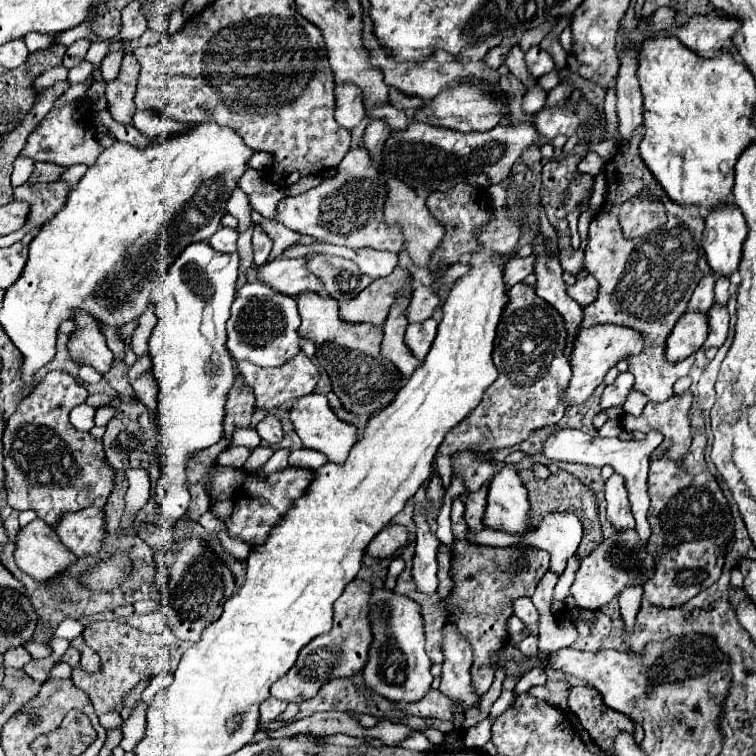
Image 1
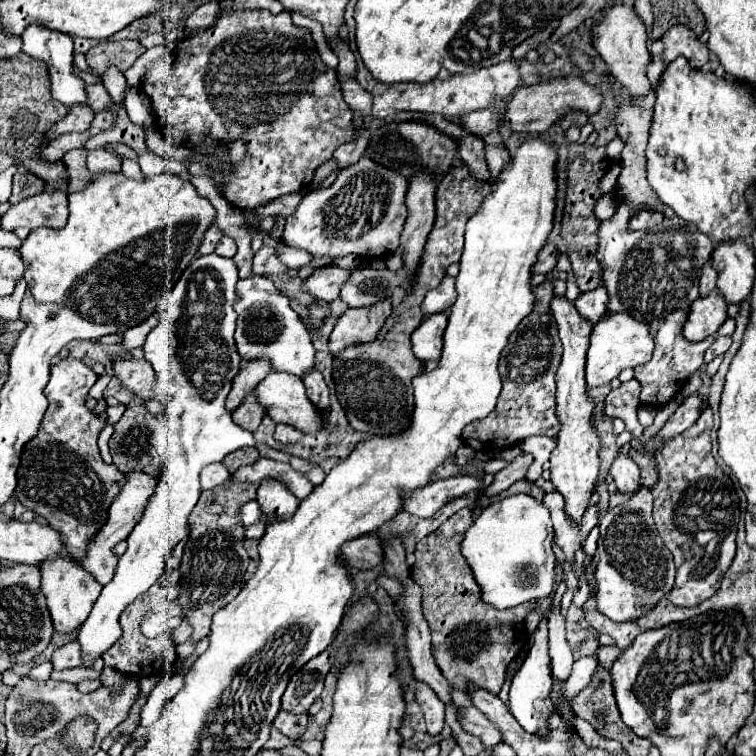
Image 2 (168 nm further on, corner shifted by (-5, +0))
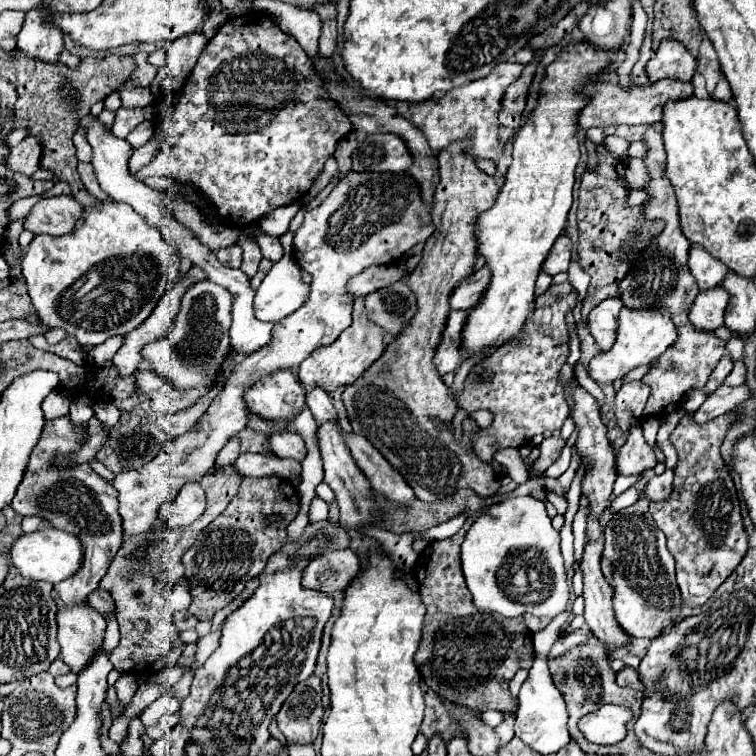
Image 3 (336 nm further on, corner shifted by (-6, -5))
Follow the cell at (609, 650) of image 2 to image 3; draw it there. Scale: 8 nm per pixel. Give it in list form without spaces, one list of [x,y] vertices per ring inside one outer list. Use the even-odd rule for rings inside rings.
[[[623,668],[619,674],[617,674],[617,684],[623,686],[623,688],[633,688],[633,690],[639,690],[639,692],[647,692],[643,690],[643,684],[639,682],[639,674],[633,670],[633,668]]]

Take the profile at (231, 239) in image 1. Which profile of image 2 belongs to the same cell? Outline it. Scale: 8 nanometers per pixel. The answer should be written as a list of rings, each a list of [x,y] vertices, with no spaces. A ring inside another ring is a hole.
[[[222,237],[220,243],[216,245],[216,253],[222,257],[234,257],[236,255],[236,243],[230,237]]]

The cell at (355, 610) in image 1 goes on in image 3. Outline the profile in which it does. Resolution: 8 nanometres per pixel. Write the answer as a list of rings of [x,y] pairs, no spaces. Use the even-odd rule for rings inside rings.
[[[311,676],[307,682],[299,682],[299,686],[295,686],[283,704],[283,710],[277,714],[277,724],[287,738],[287,744],[307,744],[315,742],[323,714],[321,682]]]

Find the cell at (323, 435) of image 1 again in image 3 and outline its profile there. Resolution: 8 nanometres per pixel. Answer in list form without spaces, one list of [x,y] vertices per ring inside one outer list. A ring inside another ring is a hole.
[[[277,370],[271,378],[261,378],[245,394],[247,408],[265,420],[293,422],[293,414],[303,408],[303,386],[291,370]]]

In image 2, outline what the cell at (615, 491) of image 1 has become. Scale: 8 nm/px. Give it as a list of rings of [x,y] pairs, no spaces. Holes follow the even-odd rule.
[[[626,443],[620,449],[620,453],[610,469],[610,475],[616,483],[616,489],[626,497],[630,497],[640,487],[640,467],[628,457],[628,449],[630,449],[630,445]]]

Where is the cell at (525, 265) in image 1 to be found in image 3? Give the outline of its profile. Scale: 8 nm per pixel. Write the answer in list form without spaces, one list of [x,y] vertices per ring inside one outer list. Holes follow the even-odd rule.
[[[563,232],[557,238],[555,246],[549,250],[547,260],[543,262],[543,270],[551,276],[555,276],[559,272],[567,272],[569,260],[571,260],[571,238],[567,236],[567,232]]]

